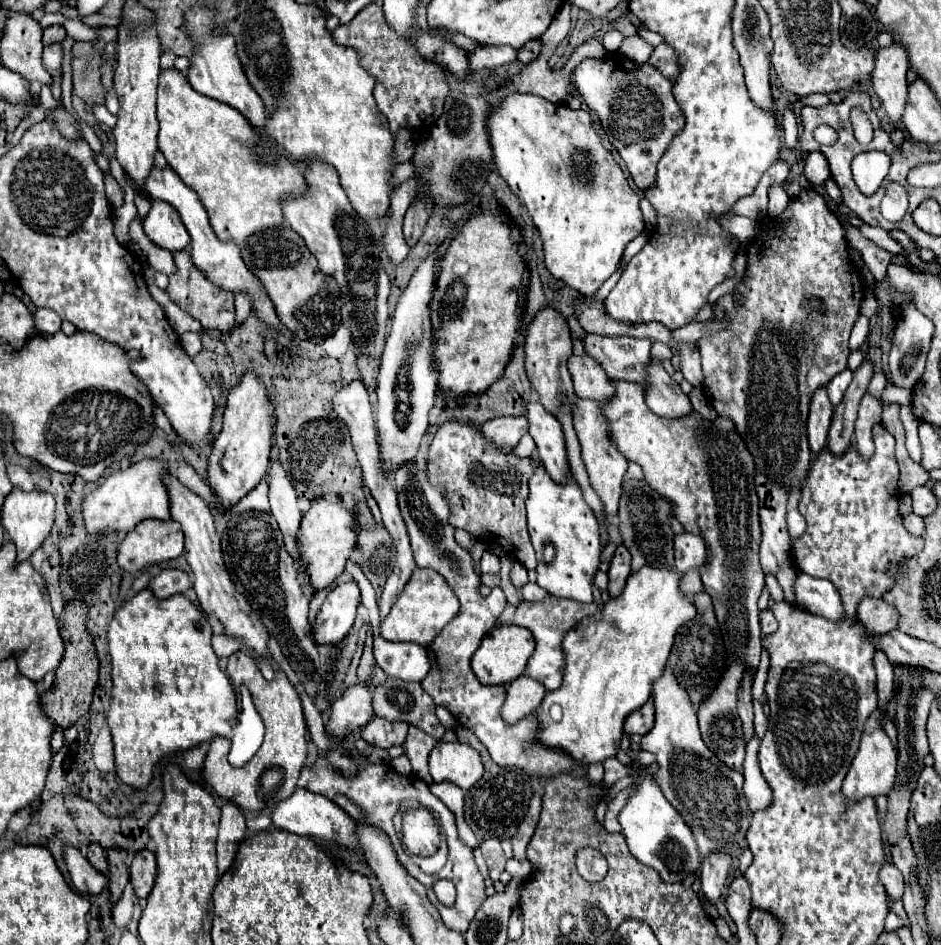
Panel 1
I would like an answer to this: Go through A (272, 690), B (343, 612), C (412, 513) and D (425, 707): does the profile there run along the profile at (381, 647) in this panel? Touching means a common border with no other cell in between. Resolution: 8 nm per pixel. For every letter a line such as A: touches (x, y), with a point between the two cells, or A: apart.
A: apart
B: apart
C: touches (431, 664)
D: touches (404, 680)

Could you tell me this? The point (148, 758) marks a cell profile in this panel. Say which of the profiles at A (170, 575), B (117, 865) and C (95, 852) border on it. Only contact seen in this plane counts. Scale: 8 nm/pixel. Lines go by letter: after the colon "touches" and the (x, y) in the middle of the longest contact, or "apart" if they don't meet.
A: touches (161, 598)
B: apart
C: apart

